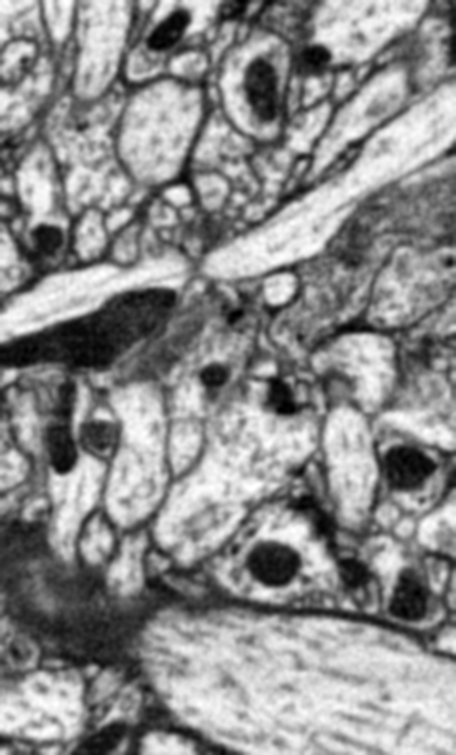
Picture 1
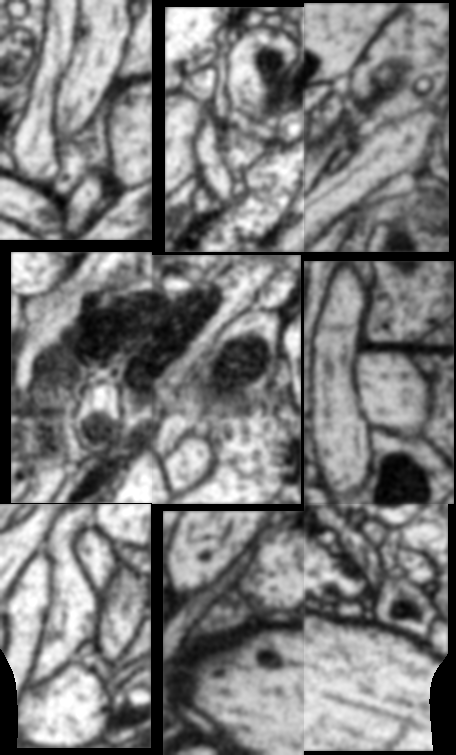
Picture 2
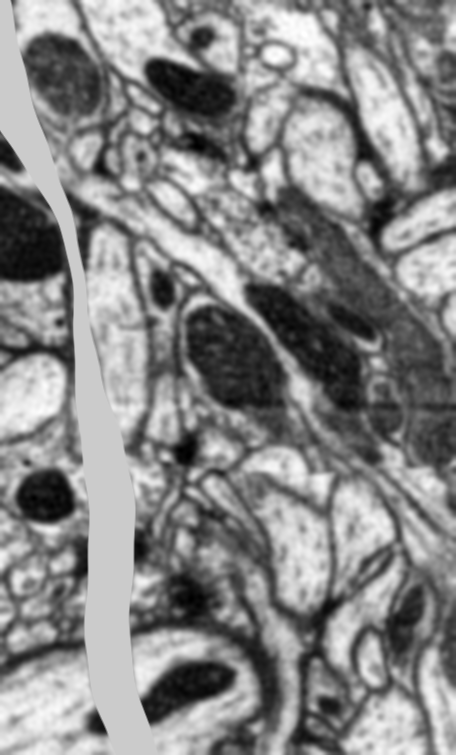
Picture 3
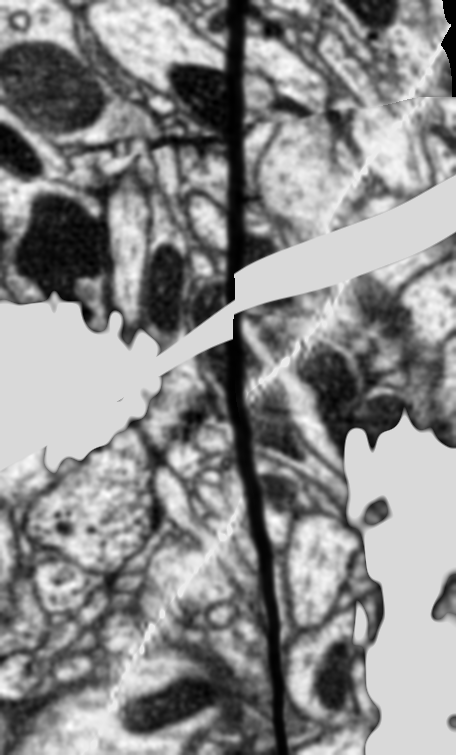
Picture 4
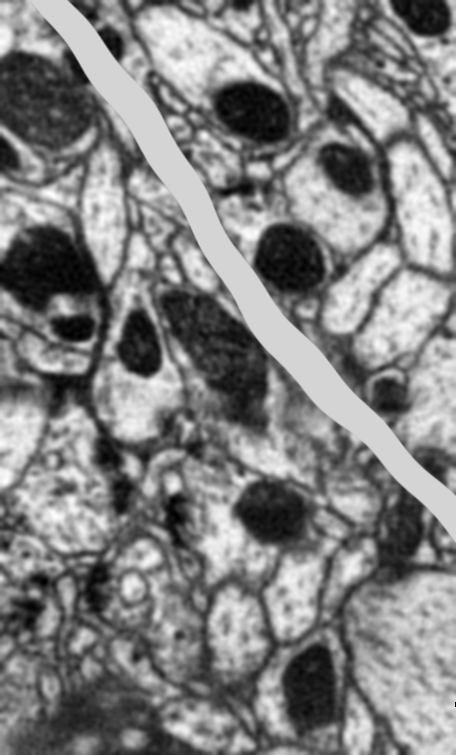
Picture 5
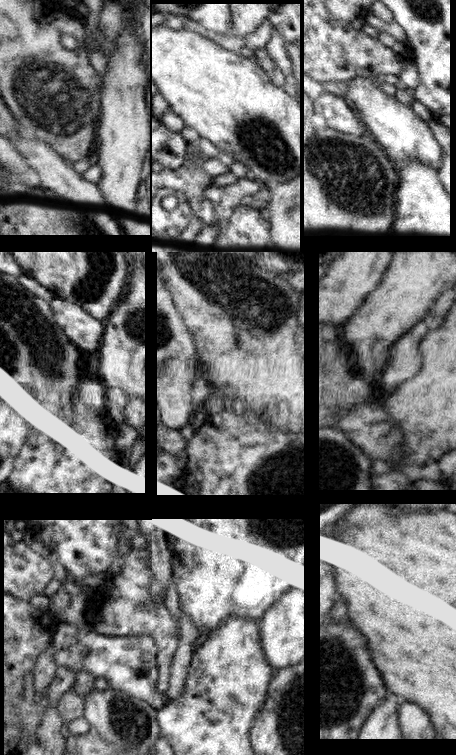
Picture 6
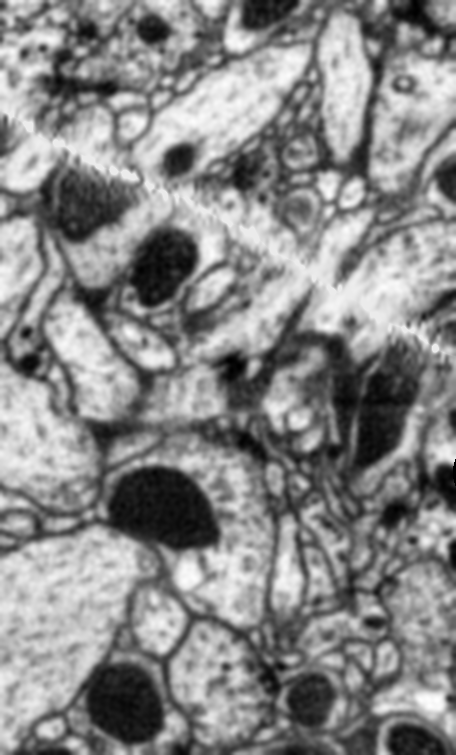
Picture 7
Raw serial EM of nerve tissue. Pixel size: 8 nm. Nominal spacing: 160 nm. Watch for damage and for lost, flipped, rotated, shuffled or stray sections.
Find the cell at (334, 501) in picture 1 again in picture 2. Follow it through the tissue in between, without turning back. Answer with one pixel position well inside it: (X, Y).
(339, 435)

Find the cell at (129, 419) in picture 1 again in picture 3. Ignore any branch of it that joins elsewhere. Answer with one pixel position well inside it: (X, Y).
(361, 525)

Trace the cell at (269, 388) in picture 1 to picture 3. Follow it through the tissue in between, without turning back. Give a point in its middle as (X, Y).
(303, 556)

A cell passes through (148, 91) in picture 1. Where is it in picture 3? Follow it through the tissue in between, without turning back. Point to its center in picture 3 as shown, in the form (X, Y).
(320, 145)

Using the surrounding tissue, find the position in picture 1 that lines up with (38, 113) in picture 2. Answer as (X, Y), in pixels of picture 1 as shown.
(39, 125)

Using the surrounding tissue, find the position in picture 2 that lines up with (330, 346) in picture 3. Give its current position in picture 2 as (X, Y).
(143, 351)

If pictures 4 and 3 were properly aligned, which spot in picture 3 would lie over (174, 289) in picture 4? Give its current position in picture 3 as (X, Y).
(167, 290)

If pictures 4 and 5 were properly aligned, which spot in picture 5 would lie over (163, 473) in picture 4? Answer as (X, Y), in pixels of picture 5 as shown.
(130, 466)

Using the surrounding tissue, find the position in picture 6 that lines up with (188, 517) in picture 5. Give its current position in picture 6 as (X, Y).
(202, 490)

